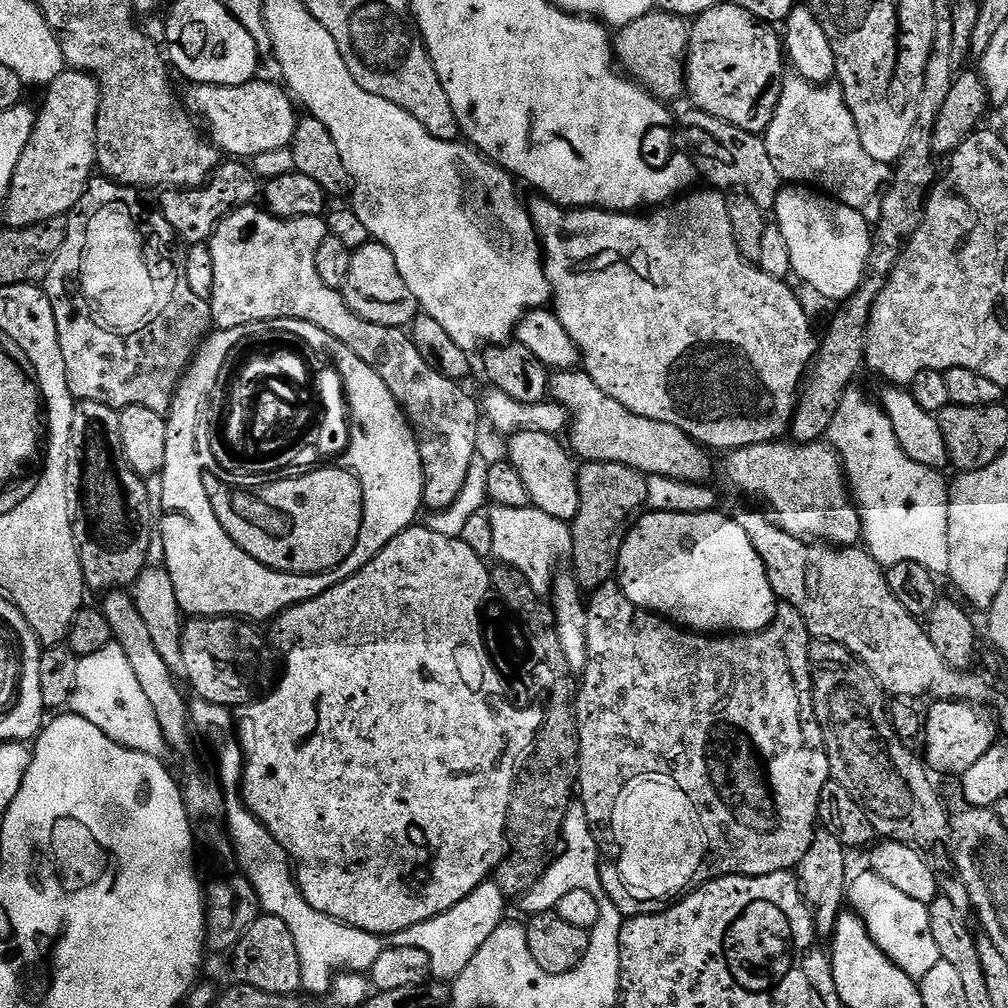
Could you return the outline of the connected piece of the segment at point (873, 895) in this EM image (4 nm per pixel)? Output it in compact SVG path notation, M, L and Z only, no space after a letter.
M865 870L851 877L846 893L847 903L851 911L860 917L866 927L870 938L894 962L894 966L901 968L911 980L919 982L938 966L941 960L938 942L934 942L934 930L931 929L928 905L914 902L902 890L890 886L886 878L878 878L878 874Z

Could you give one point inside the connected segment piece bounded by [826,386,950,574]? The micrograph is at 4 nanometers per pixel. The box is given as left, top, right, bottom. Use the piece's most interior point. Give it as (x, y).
(903, 506)

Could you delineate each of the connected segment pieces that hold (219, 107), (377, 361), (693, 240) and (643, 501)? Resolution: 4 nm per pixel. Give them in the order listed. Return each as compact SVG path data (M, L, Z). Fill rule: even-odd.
M253 78L238 86L198 84L189 87L188 93L183 93L182 100L188 111L202 121L212 143L225 157L248 158L244 156L280 152L283 148L287 149L296 136L298 115L293 97L279 83L271 84L260 79Z
M249 206L240 208L234 214L227 216L216 228L210 241L211 266L213 268L213 288L210 297L212 306L212 324L217 329L237 328L254 322L267 320L301 320L314 322L318 330L326 330L330 338L338 338L342 346L346 346L382 382L386 382L386 390L394 394L405 416L412 433L416 435L418 450L422 458L424 471L424 502L423 507L432 512L444 511L458 498L462 486L466 483L466 474L469 473L470 461L476 453L475 439L478 437L479 426L482 421L482 408L476 404L471 395L457 381L446 378L414 346L411 335L404 328L391 328L374 322L366 322L344 300L341 289L326 286L318 275L318 246L328 234L328 222L324 216L310 218L294 218L293 220L279 220L263 207Z
M720 190L696 191L689 191L673 199L667 206L657 207L647 214L608 212L604 208L564 208L547 198L531 201L528 213L532 215L536 234L540 237L544 273L552 287L550 304L558 322L566 326L566 334L570 334L578 346L583 371L594 378L598 387L610 394L614 402L622 402L626 410L654 422L678 426L678 430L709 450L735 450L755 444L770 444L789 435L802 385L812 367L812 361L816 359L818 336L812 333L812 324L788 282L760 271L753 261L738 254L738 242L734 242L734 229L730 227L728 196Z
M589 460L579 465L576 477L578 478L578 494L580 505L576 519L571 521L572 560L571 571L585 593L591 594L597 588L613 579L620 567L620 551L630 534L630 530L645 515L648 508L648 477L644 473L634 470L630 466L622 466L618 462L594 462Z

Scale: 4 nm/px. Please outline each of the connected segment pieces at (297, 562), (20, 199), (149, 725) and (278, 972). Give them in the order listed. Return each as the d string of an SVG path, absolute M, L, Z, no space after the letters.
M322 467L308 471L298 478L278 480L258 490L226 484L214 488L211 506L222 528L231 540L255 561L273 572L293 573L295 576L313 576L331 572L356 549L364 517L364 495L358 480L344 470Z
M65 70L58 78L54 78L52 84L47 85L44 94L44 105L39 105L36 114L36 125L30 134L30 142L26 142L26 150L22 150L22 158L18 158L18 166L14 170L14 178L10 182L8 199L3 201L2 204L4 216L8 219L8 222L6 222L8 228L29 228L30 226L41 224L47 220L53 220L59 216L67 217L72 209L76 207L76 203L82 198L84 191L88 189L88 181L93 179L94 176L94 169L96 168L96 123L98 122L98 106L100 105L100 83L96 81L94 76L89 76L86 72Z
M115 642L98 650L98 654L80 657L80 683L72 693L70 708L75 715L86 718L86 722L94 722L94 726L98 726L106 738L118 742L118 746L126 746L130 750L151 756L165 755L162 726L158 726L158 718L154 718L154 710L150 707L122 646Z
M262 914L254 926L242 934L230 953L230 959L232 968L236 971L235 979L239 983L266 990L266 994L294 996L301 991L302 962L298 958L298 946L294 946L294 938L282 918Z

